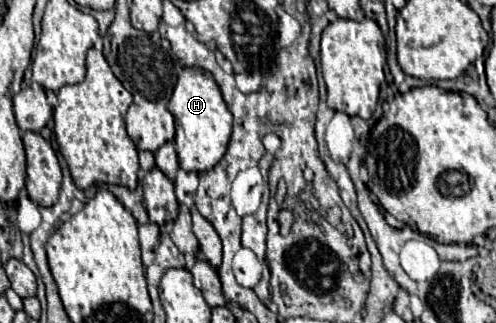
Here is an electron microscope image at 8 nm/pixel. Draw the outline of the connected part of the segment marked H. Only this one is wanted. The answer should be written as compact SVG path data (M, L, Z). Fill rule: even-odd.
M185 68L177 78L177 86L167 106L175 118L175 150L179 166L185 172L205 172L213 168L225 156L233 128L233 116L223 102L213 76L201 68Z

